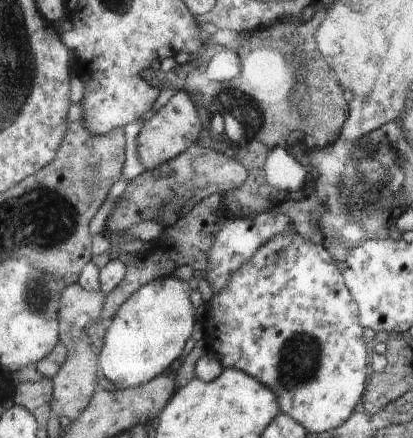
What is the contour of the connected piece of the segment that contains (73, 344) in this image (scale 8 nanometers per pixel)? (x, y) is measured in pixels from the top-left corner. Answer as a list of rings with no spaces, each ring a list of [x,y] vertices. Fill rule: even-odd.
[[[78,282],[64,288],[63,300],[60,301],[60,341],[67,349],[67,356],[59,372],[51,378],[54,395],[51,410],[56,415],[66,415],[71,421],[79,416],[90,404],[92,393],[96,389],[98,377],[98,353],[102,347],[104,327],[100,323],[100,309],[106,305],[105,294],[85,290]]]

